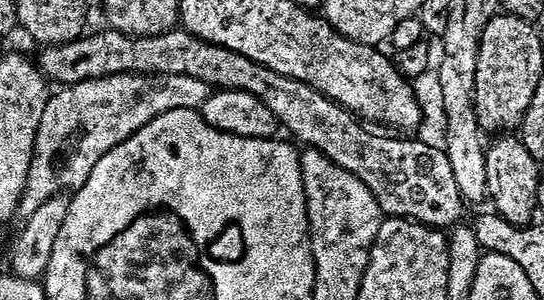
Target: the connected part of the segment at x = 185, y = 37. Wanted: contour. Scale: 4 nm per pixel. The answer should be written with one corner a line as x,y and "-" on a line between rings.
111,28
103,29
97,34
85,33
61,46
44,46
38,57
41,75
65,86
118,73
183,75
194,76
211,88
250,92
273,112
283,129
285,127
304,143
301,145
322,152
334,164
358,176
370,188
385,217
408,218
437,229
453,227
461,219
464,202
458,192
447,151
437,143
434,145
422,140
408,140
406,136
380,136
368,132
351,111
304,81
282,76
233,49
210,44
189,30
177,28
158,36
136,38

